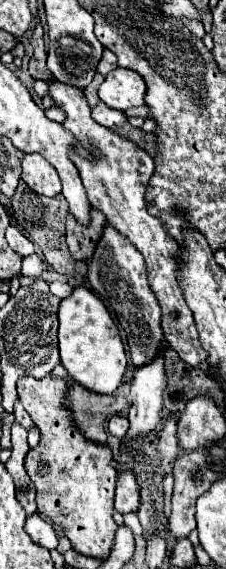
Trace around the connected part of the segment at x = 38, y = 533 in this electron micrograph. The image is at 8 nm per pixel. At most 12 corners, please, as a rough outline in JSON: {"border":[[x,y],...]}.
{"border":[[38,512],[26,518],[24,530],[34,542],[58,546],[52,524]]}

